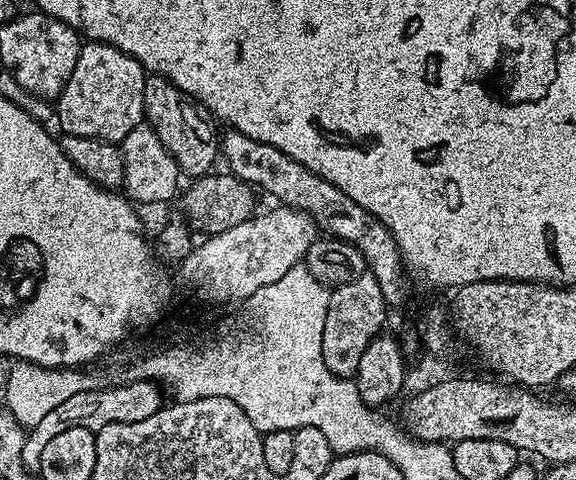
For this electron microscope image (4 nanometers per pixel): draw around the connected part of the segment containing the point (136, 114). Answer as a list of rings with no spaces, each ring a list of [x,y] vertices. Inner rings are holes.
[[[93,41],[83,42],[80,49],[80,57],[76,57],[76,69],[72,69],[72,77],[68,77],[68,85],[64,85],[64,89],[58,94],[56,100],[56,123],[59,123],[61,129],[67,135],[75,135],[76,137],[96,137],[103,139],[109,143],[121,144],[124,137],[128,137],[128,133],[132,133],[132,129],[136,129],[136,125],[143,122],[144,119],[144,81],[148,72],[146,68],[140,65],[140,61],[136,61],[128,53],[124,53],[120,49],[116,49],[107,43],[96,43]]]

